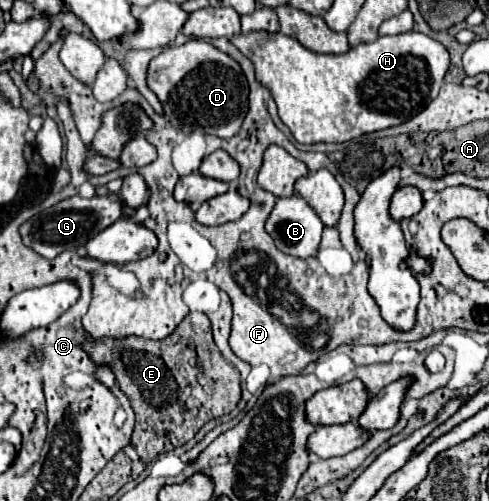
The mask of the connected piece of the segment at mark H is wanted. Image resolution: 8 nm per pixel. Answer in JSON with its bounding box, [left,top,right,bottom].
[230,30,450,144]

